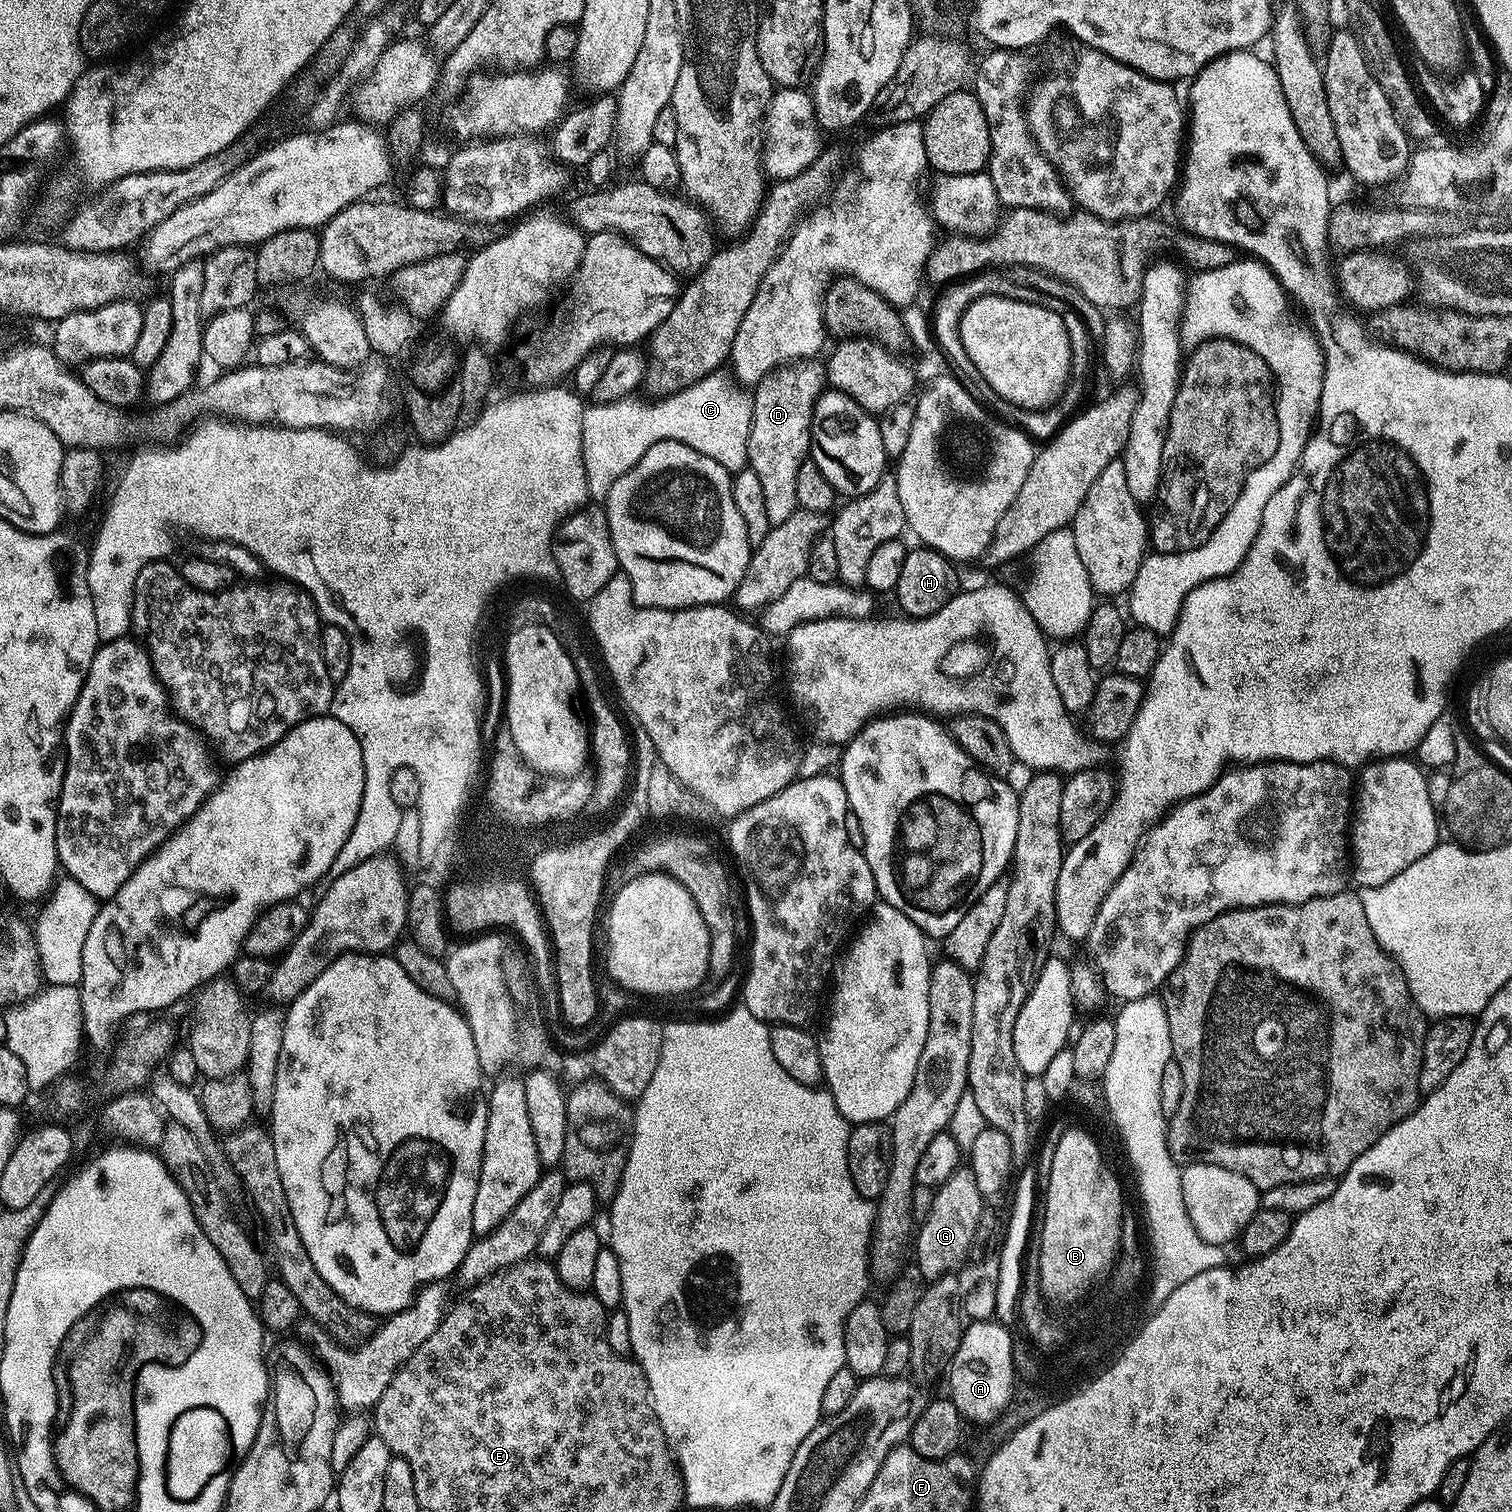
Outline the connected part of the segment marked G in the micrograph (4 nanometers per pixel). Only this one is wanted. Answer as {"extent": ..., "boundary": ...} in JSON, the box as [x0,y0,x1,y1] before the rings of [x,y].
{"extent":[915,1166,986,1282],"boundary":[[[961,1166],[942,1182],[940,1188],[934,1191],[934,1206],[930,1206],[930,1214],[926,1214],[924,1220],[919,1221],[916,1236],[916,1260],[915,1267],[922,1270],[925,1281],[931,1282],[940,1276],[947,1276],[957,1271],[956,1267],[967,1261],[970,1242],[974,1239],[974,1226],[978,1226],[978,1218],[986,1211],[986,1197],[978,1190],[978,1182],[974,1178],[971,1167]]]}

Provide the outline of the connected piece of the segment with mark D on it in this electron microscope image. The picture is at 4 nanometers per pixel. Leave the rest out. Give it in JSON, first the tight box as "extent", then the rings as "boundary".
{"extent":[747,362,826,525],"boundary":[[[808,362],[803,367],[790,366],[779,374],[769,376],[755,387],[756,396],[751,397],[752,429],[748,443],[747,467],[752,468],[762,482],[762,495],[766,498],[766,518],[770,518],[772,525],[786,522],[786,518],[790,518],[790,514],[797,510],[794,485],[798,479],[798,466],[802,466],[812,447],[812,410],[825,388],[826,376],[821,365],[819,368],[816,362]]]}

